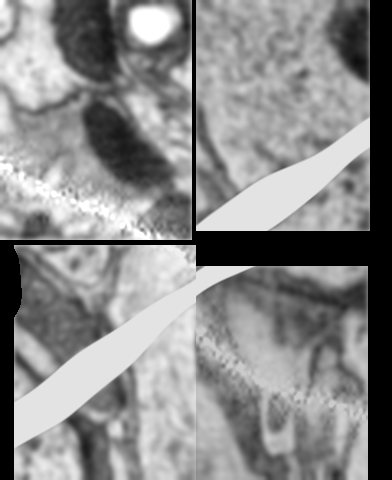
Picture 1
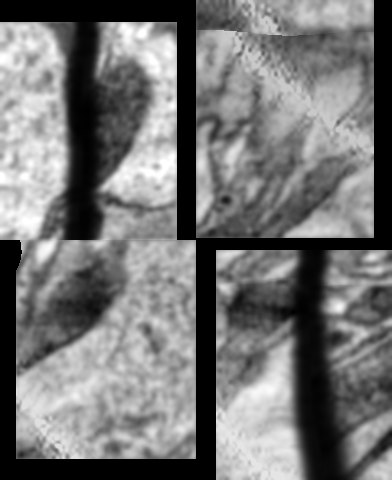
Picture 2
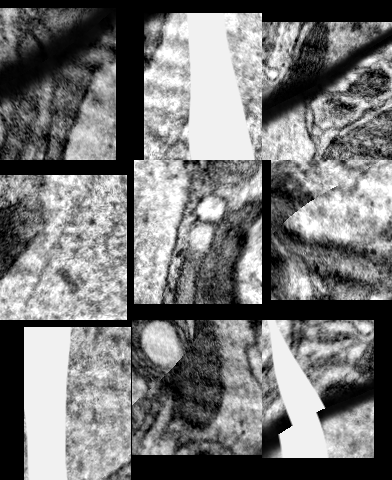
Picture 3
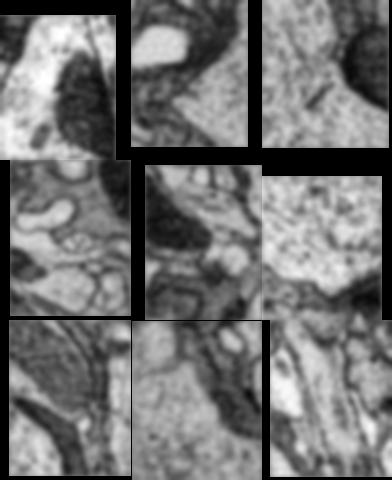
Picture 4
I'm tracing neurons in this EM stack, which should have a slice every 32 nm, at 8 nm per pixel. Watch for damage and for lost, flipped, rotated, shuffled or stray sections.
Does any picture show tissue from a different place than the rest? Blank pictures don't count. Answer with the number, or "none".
none

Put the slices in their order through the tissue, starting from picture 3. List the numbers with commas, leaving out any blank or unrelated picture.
3, 2, 1, 4

